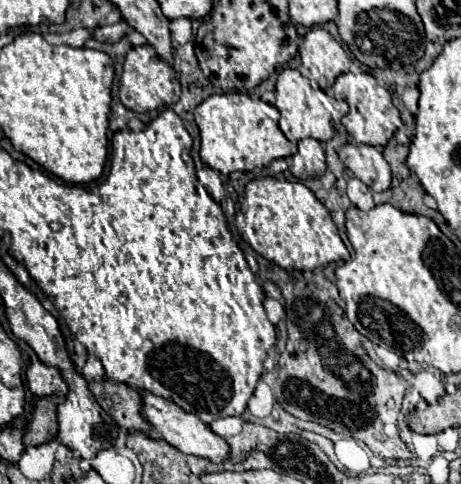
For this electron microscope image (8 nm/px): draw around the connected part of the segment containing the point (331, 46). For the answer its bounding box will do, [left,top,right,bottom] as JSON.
[300,27,354,91]

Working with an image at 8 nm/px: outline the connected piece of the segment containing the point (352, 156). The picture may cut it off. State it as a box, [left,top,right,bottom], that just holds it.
[338,143,390,191]

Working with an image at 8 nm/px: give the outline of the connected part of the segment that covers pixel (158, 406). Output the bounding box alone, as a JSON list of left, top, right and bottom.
[140,391,228,463]

